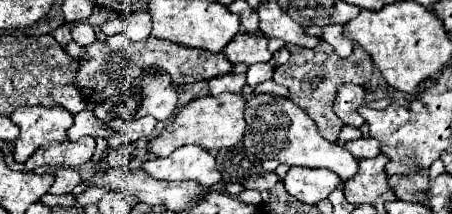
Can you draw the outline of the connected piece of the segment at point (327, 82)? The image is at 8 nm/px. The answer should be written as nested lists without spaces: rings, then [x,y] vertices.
[[[320,42],[312,50],[296,46],[296,44],[288,44],[288,50],[290,50],[290,60],[274,70],[274,82],[288,88],[288,92],[290,92],[288,98],[294,104],[298,104],[316,122],[318,132],[326,140],[336,142],[336,138],[340,134],[340,128],[344,124],[332,110],[334,94],[338,92],[340,84],[360,84],[362,86],[372,78],[374,64],[372,64],[370,54],[360,44],[354,44],[354,52],[348,58],[340,58],[332,50],[332,46],[326,44],[326,42]]]

